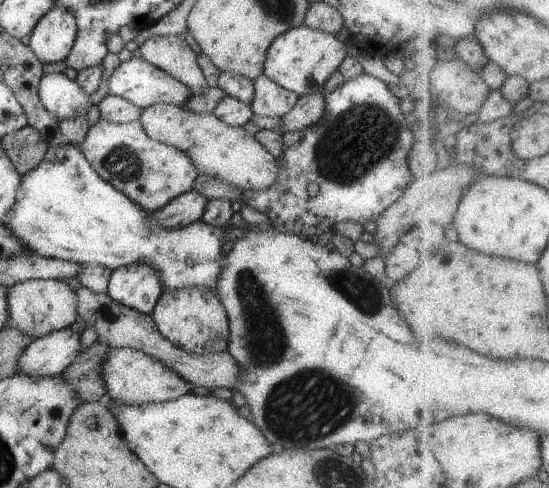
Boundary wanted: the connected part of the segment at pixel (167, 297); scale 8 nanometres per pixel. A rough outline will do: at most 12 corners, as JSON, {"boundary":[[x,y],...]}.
{"boundary":[[165,289],[157,331],[193,354],[228,349],[230,323],[213,289]]}

